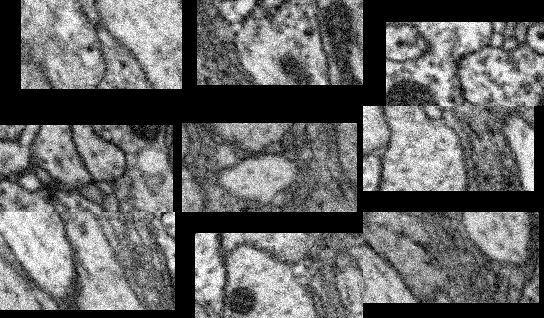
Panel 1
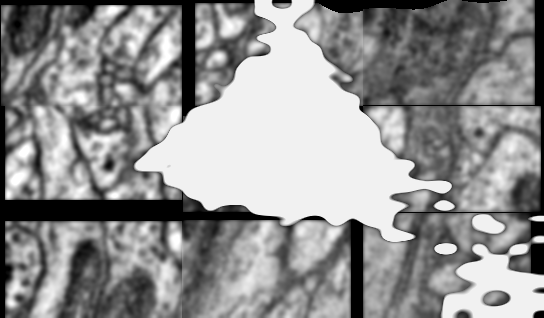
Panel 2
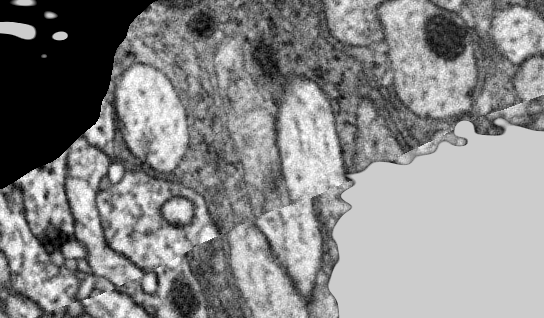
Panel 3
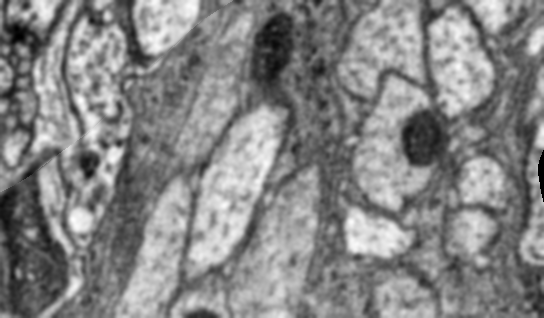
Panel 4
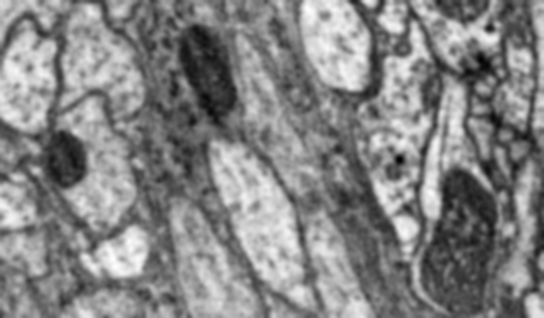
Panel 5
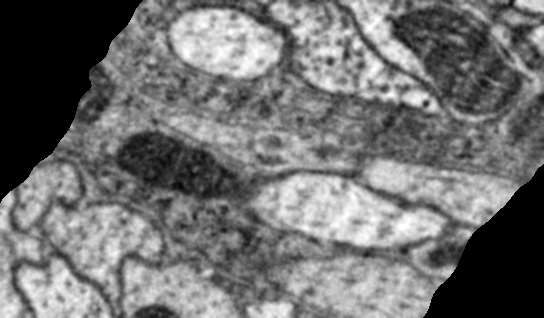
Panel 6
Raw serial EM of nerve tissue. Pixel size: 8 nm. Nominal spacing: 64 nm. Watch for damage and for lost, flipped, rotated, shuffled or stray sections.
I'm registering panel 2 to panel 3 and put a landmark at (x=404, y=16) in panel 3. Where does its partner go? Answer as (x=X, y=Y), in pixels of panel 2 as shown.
(x=513, y=149)

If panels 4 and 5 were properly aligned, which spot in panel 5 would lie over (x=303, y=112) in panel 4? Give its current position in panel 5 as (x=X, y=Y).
(x=179, y=131)

